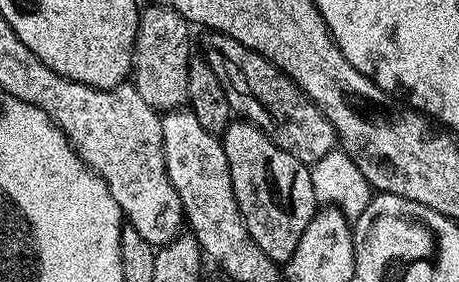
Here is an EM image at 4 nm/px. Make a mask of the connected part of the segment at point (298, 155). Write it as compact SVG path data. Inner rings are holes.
M216 31L204 35L200 56L209 64L211 71L215 71L229 100L230 110L238 118L252 121L283 151L307 166L314 165L323 155L335 149L337 133L331 123L285 72L273 66L263 55L243 47L243 43L227 35Z

